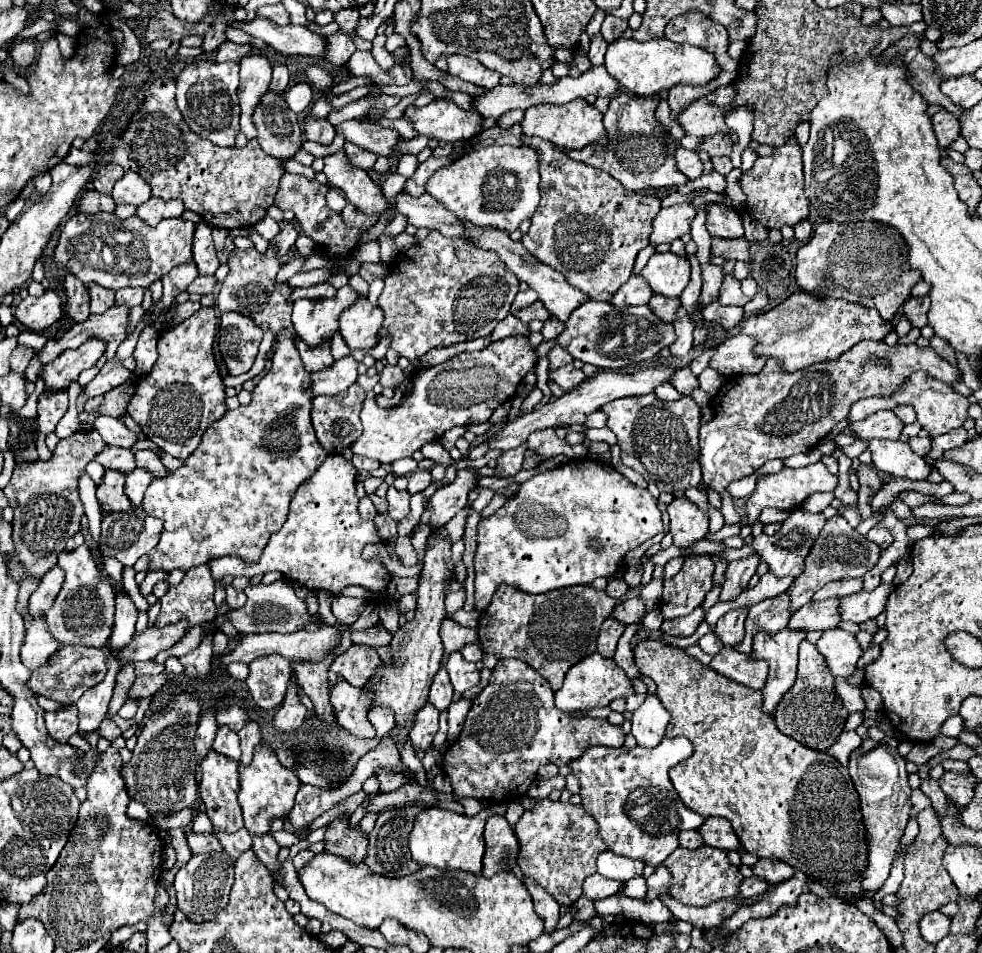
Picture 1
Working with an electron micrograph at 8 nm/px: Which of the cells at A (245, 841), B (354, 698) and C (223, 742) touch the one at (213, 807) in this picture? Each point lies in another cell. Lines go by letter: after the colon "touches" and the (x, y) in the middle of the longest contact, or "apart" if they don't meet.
A: touches (229, 831)
B: apart
C: touches (224, 756)

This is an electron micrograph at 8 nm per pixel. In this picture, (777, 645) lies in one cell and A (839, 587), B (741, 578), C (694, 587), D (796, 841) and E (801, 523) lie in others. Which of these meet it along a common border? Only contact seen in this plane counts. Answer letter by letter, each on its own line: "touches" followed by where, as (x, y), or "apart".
A: apart
B: apart
C: apart
D: touches (762, 704)
E: apart

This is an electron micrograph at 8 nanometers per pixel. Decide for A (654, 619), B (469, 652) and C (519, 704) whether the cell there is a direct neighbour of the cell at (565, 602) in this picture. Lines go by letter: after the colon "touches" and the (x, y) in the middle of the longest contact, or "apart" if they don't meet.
A: apart
B: touches (481, 648)
C: touches (533, 668)

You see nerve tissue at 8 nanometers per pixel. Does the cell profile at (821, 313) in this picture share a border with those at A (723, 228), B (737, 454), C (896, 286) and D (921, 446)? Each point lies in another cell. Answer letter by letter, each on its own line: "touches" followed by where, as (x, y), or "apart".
A: apart
B: touches (821, 362)
C: touches (859, 304)
D: apart

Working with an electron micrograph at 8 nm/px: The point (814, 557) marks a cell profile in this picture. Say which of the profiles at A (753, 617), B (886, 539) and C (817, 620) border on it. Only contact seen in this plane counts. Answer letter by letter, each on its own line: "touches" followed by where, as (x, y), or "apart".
A: touches (790, 601)
B: touches (874, 542)
C: touches (803, 605)

